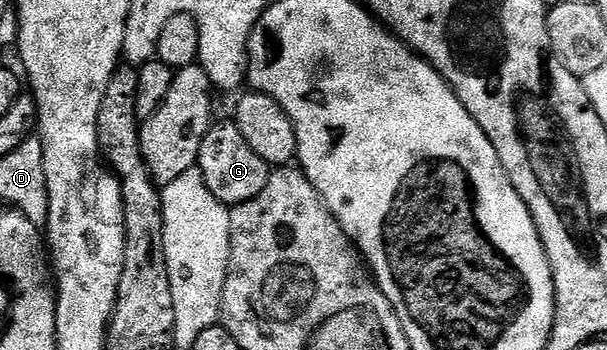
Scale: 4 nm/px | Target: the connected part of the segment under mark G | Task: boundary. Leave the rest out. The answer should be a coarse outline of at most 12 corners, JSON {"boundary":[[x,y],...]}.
{"boundary":[[211,124],[196,168],[233,207],[256,199],[272,169],[240,127]]}

